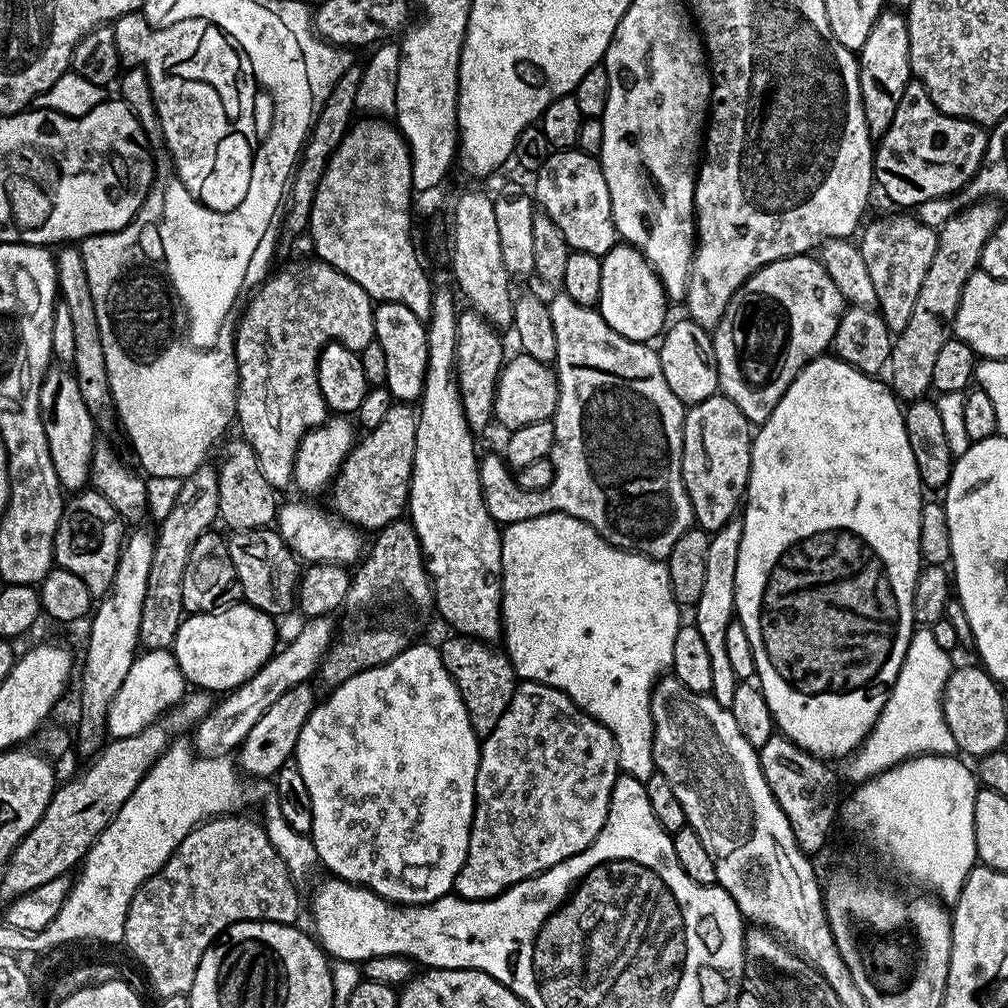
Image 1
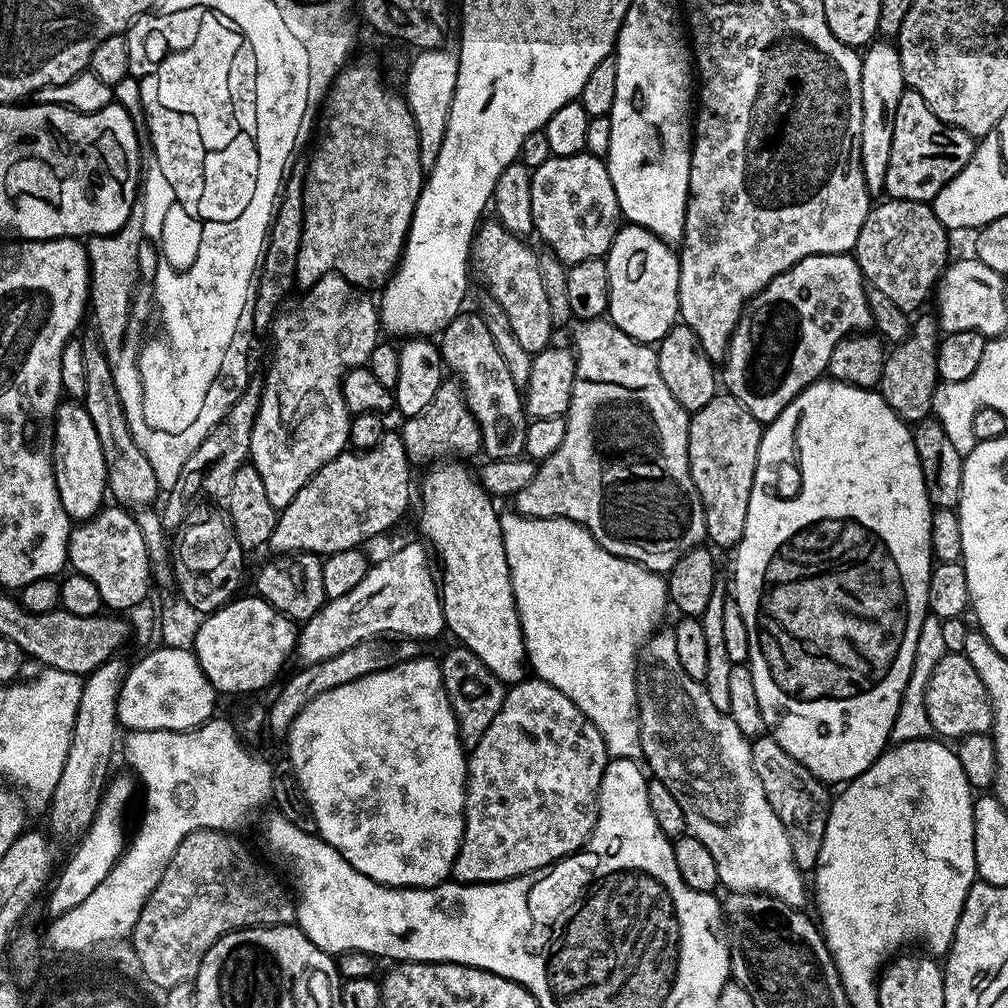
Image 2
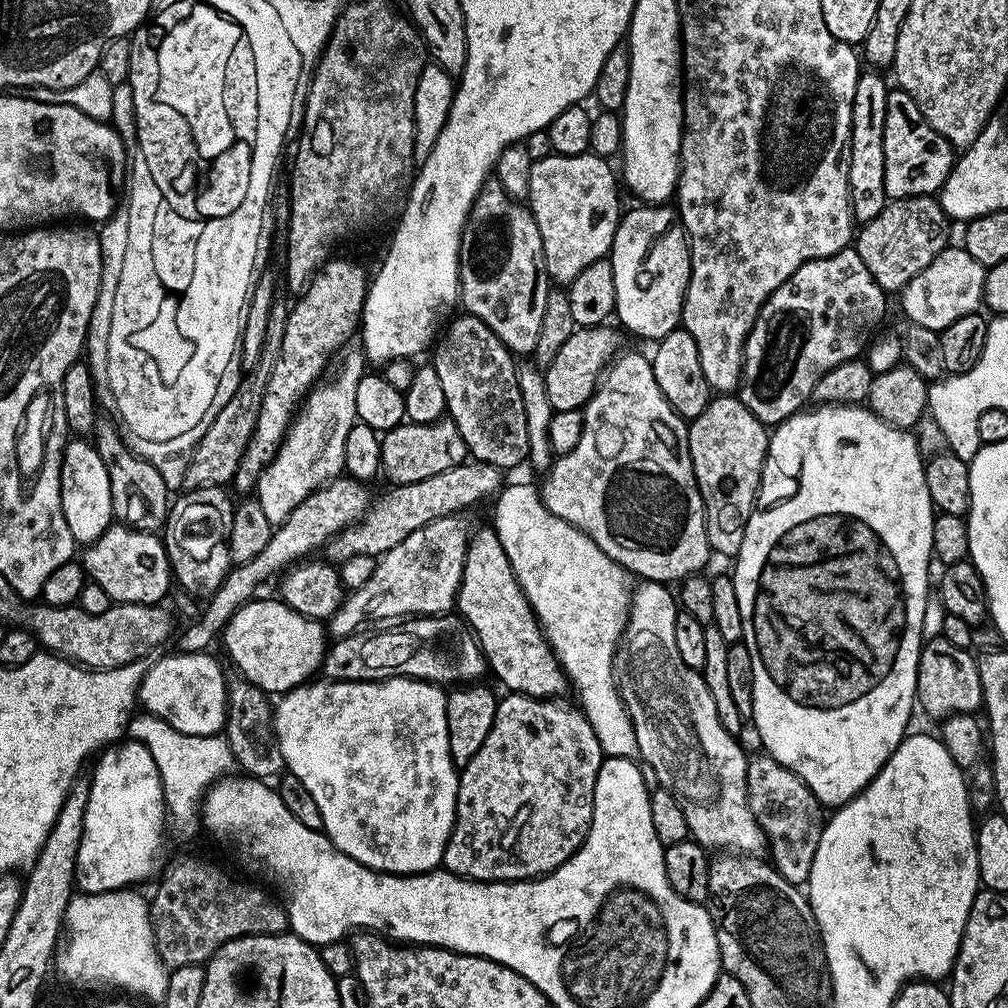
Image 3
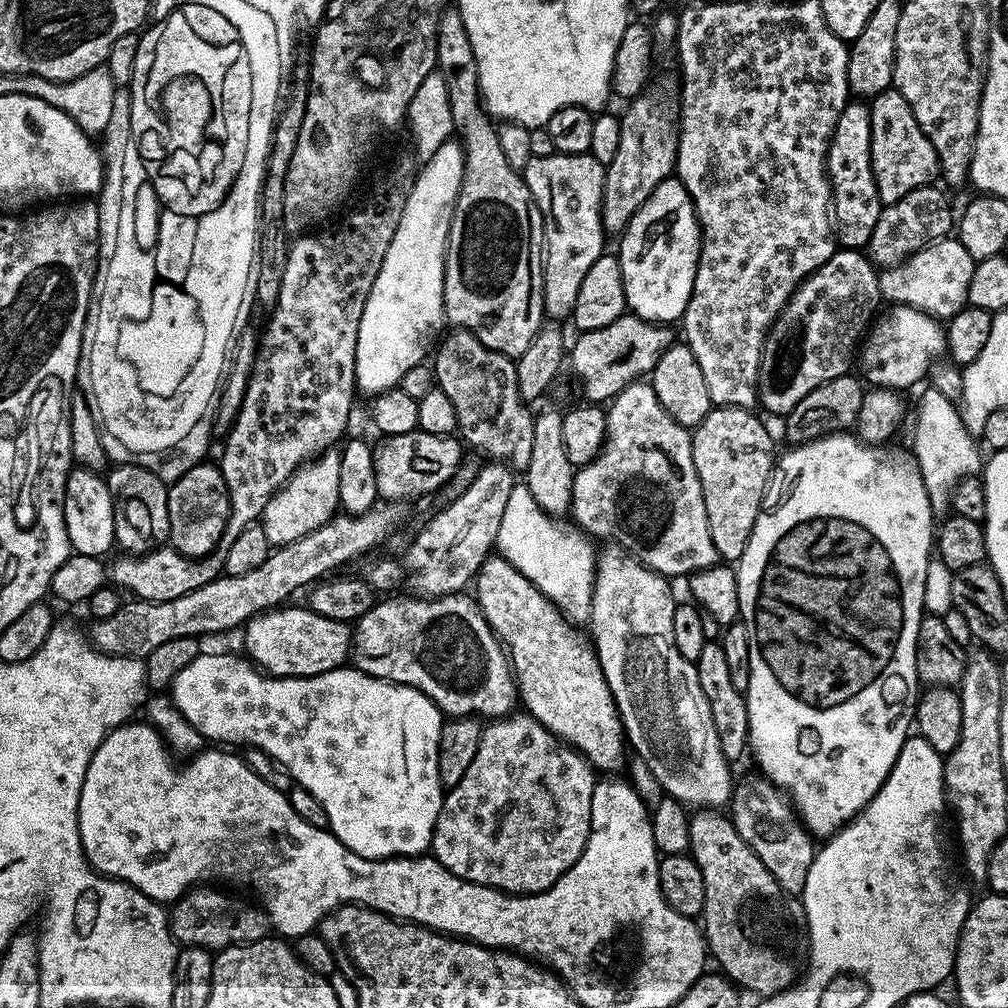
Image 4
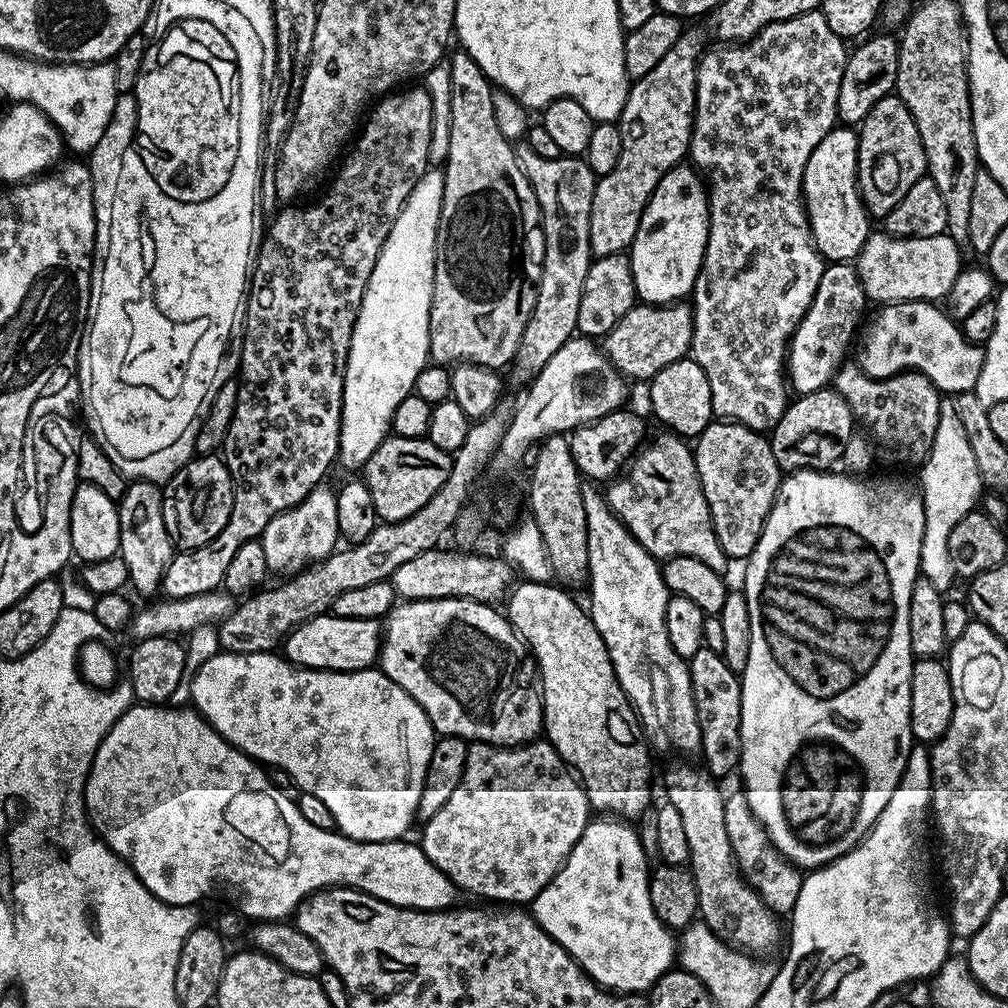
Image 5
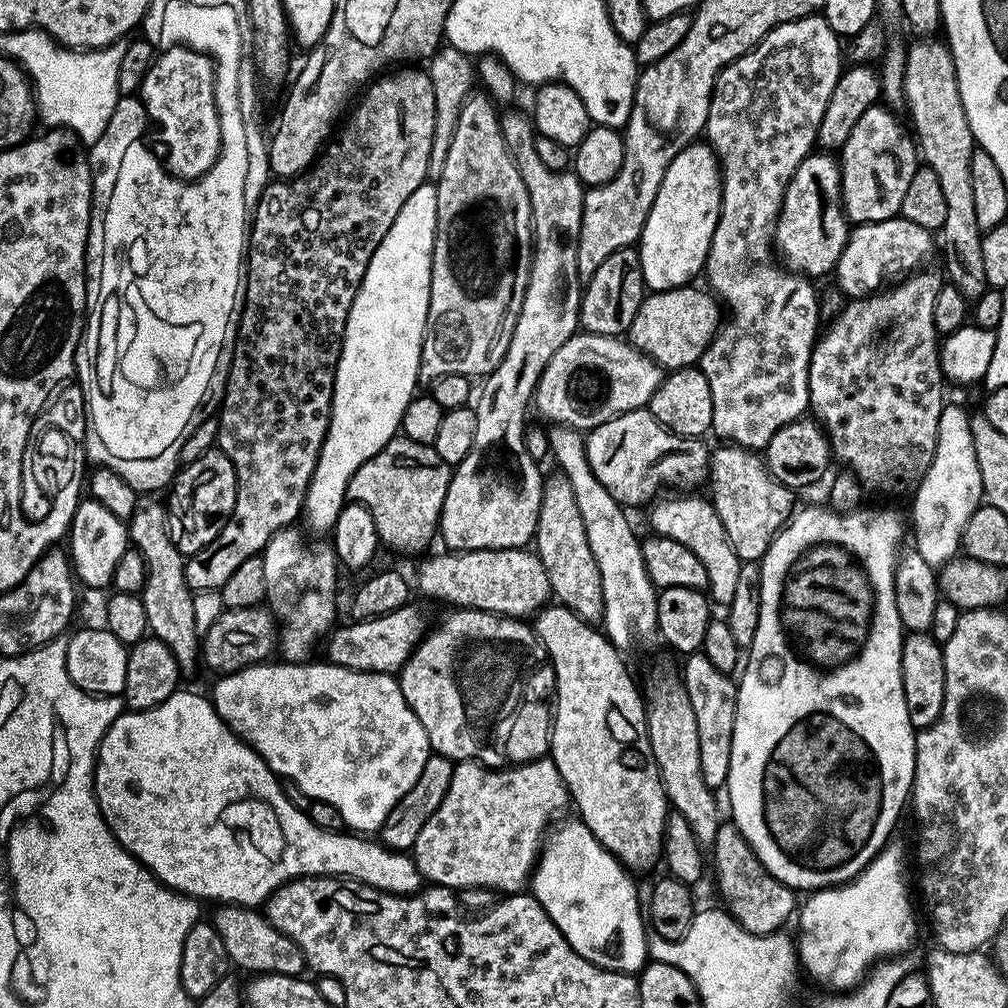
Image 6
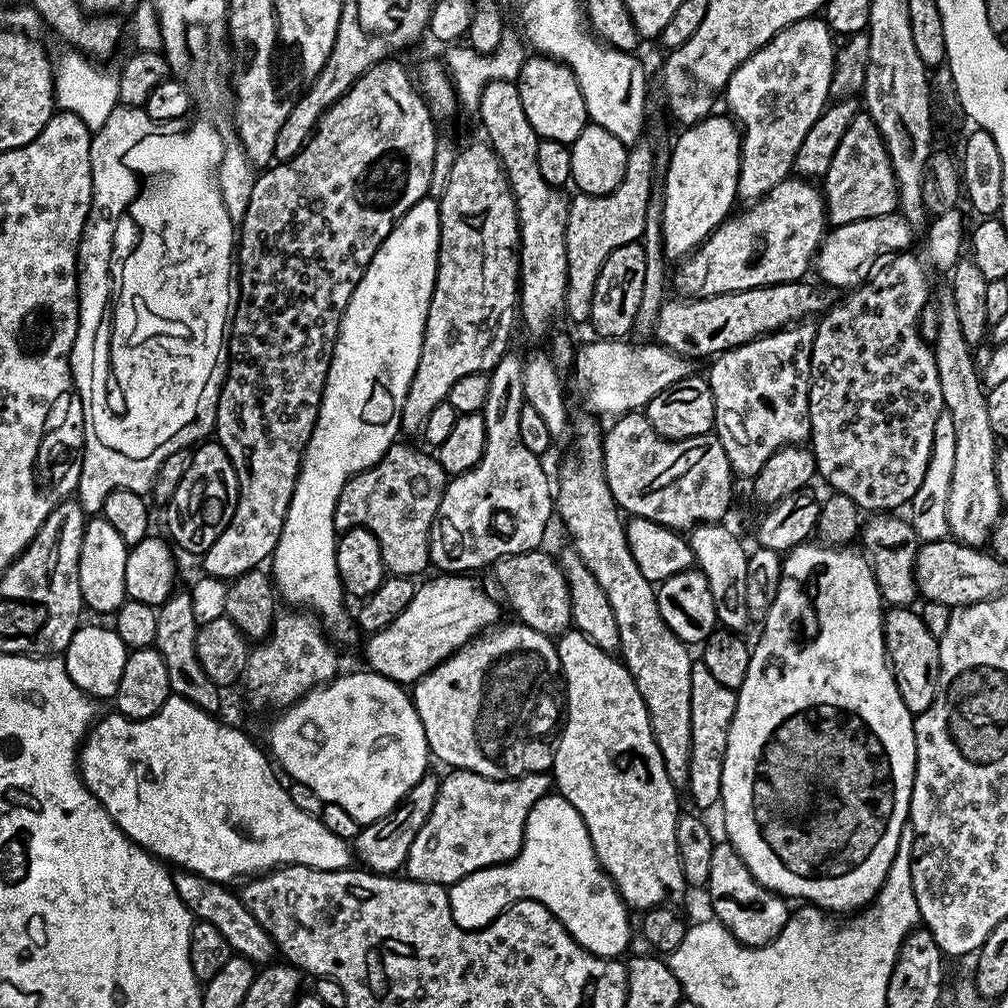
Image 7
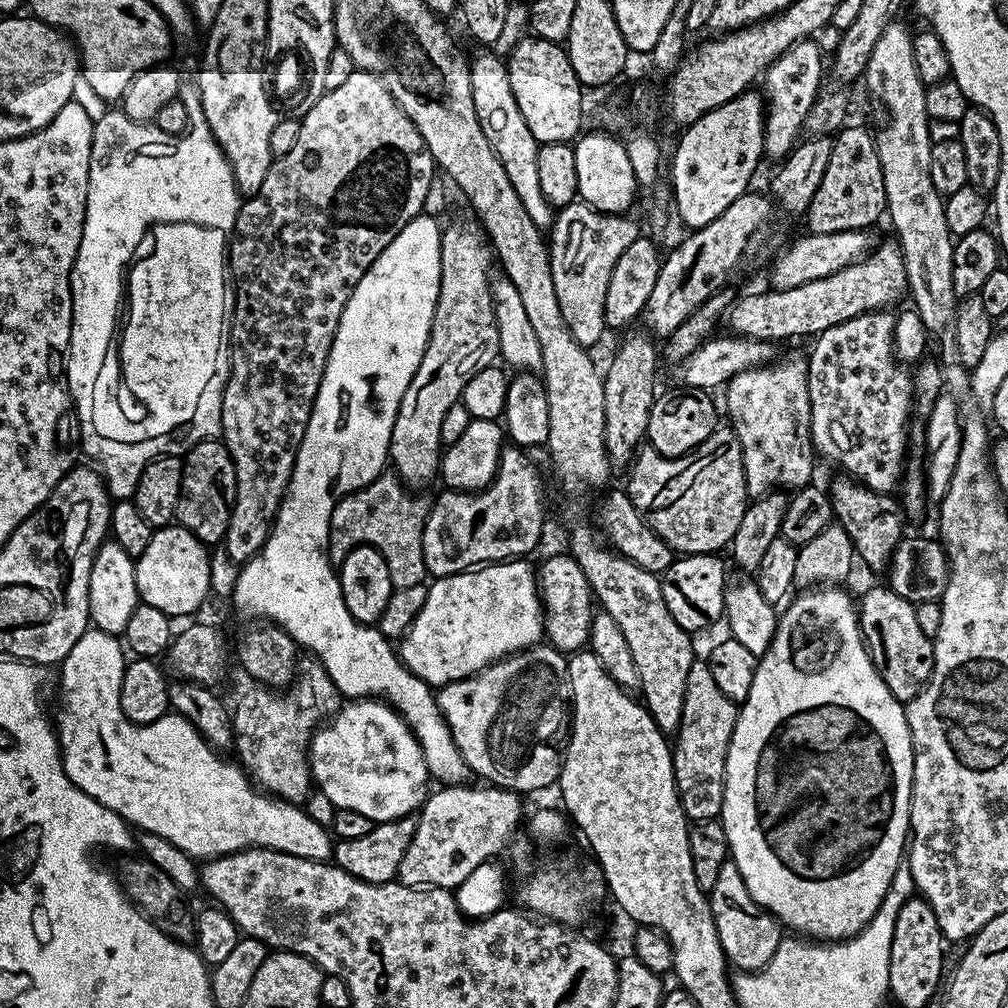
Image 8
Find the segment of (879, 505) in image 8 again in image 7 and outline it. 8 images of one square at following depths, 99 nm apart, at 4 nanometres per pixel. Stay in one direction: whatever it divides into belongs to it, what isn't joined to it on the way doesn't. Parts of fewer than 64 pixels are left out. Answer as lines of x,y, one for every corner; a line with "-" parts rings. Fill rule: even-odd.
872,514
863,521
862,551
868,557
872,576
880,590
881,601
893,608
907,608
918,600
916,586
916,549
918,539
915,530
900,514
-
916,600
916,601
915,601

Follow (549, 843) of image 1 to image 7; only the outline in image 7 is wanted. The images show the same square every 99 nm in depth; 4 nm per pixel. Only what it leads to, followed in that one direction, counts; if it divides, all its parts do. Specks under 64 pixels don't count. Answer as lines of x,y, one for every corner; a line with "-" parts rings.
452,770
441,779
438,798
434,802
434,810
430,810
430,818
426,818
426,826
418,830
418,838
414,838
414,846
410,846
410,854
406,865
406,876
410,880
421,880
424,884
457,884
466,874
474,874
474,870
489,868
491,864
506,864
520,853
526,830
526,818
538,802
538,798
549,795
550,780
543,772
526,774
515,778
491,780
482,774

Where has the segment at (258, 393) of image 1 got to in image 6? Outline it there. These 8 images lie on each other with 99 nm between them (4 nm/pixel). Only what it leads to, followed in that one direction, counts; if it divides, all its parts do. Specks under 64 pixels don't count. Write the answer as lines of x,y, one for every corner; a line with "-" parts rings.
299,527
283,528
270,538
262,553
262,571
266,573
264,599
278,621
278,652
288,662
313,659
312,647
333,631
336,620
336,550
331,543
311,548

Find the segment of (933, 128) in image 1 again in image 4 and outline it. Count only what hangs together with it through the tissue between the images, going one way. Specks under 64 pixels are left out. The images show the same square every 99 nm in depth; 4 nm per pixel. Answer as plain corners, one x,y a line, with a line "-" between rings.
887,88
874,97
868,113
872,127
870,158
881,203
893,204
910,194
910,190
929,187
937,179
940,163
934,154
934,146
930,146
930,138
922,134
922,126
918,126
906,98
902,98
895,88

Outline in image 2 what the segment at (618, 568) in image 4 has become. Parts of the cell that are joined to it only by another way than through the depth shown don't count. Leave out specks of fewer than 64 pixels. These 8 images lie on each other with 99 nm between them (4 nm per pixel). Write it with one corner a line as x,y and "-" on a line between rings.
671,631
653,632
641,648
636,662
636,697
640,703
643,763
647,771
655,779
666,782
670,794
678,798
686,814
688,832
710,850
714,866
718,866
720,884
733,892
760,892
786,902
791,908
803,909
807,900
809,903
810,888
804,885
805,873
794,862
790,838
782,822
778,822
778,814
774,814
766,790
762,790
762,782
758,782
758,774
754,774
749,737
734,726
731,716
720,712
718,706
710,702
710,694
703,683
682,670

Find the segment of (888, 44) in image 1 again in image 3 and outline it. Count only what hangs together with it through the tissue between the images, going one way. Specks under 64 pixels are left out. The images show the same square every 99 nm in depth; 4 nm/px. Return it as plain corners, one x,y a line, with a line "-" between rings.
876,70
861,71
852,103
852,139
848,146
846,159
848,162
848,184
851,187
853,219
860,224
872,221
888,203
885,194
886,156
882,150
882,134
886,128
886,98
890,91
890,85
880,76
883,75

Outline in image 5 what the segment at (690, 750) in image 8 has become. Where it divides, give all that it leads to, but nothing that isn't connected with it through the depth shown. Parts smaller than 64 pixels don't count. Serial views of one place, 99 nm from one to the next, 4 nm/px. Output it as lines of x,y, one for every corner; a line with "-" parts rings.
699,648
688,660
688,673
694,694
694,706
700,727
699,755
704,756
703,767
709,776
721,778
737,771
740,767
740,715
742,694
740,676
726,666
723,655
709,648

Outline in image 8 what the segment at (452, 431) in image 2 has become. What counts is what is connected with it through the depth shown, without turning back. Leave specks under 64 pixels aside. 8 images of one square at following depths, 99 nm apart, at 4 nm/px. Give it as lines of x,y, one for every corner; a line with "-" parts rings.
395,471
381,472
374,482
342,497
334,506
328,527
328,559
339,566
350,550
368,544
386,558
386,570
390,570
393,589
425,583
428,567
422,554
422,534
429,507
429,497
409,488

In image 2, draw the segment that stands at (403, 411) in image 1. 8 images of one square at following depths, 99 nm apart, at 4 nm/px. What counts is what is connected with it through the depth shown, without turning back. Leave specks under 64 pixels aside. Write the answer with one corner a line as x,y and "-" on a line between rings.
385,431
379,443
365,450
345,450
324,467
320,467
302,486
291,502
279,511
274,533
267,547
275,555
285,552
310,552
319,556
361,547
362,542
390,529
404,514
410,502
410,471
412,465
399,433

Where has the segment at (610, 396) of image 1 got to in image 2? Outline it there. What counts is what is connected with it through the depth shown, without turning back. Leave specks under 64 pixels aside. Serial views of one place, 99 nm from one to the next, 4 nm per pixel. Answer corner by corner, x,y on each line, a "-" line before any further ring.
607,318
586,320
577,323
575,326
577,327
576,333
573,334
570,344
574,349
576,358
576,373
574,374
568,411
564,416
566,434
562,438
562,446
558,446
558,450
554,450
554,454
550,454
550,458
539,461
530,486
518,490
518,494
514,497
515,511
522,516
533,516
543,520
553,518
573,520
574,523
583,526
602,547
610,550
610,554
618,554
622,558
638,562
642,566
646,566
651,572
666,574
674,566
674,562
678,562
678,558
682,558
682,554
686,554
686,550
703,545
706,540
704,507
700,501
698,490
694,486
694,478
690,474
690,466
688,465
688,421
690,413
677,402
674,394
670,394
666,382
662,382
655,347
630,338
622,330
618,330
616,325

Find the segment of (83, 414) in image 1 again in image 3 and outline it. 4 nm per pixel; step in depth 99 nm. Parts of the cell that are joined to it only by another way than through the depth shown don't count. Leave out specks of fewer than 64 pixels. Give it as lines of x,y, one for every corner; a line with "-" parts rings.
72,438
65,443
64,454
60,458
60,501
66,526
70,526
70,534
77,545
93,544
108,529
109,524
113,523
110,474
106,474
106,462
102,462
95,443
84,438

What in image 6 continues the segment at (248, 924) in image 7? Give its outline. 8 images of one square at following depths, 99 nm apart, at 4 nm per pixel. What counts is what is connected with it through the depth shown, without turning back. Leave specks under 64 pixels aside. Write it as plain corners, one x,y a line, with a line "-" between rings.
220,904
217,912
210,916
210,923
214,930
218,930
223,944
226,946
226,954
233,965
236,964
247,974
259,974
262,976
299,976
306,972
304,952
294,942
294,938
286,938
282,930
278,930
268,921
263,911
252,906
239,904

